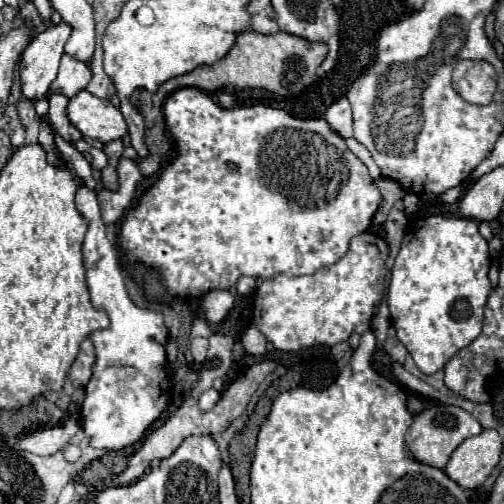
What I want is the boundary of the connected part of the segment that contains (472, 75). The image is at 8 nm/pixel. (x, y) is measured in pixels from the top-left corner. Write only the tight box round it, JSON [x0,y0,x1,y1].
[452,60,496,104]

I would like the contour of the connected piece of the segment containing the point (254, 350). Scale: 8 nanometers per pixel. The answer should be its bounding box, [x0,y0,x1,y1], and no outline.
[242,328,266,356]

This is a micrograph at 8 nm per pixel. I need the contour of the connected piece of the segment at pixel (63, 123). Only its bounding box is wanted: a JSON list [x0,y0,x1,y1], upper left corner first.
[48,94,82,144]

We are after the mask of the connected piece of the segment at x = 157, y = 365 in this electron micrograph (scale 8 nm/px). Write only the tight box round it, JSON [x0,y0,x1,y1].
[76,184,168,450]

